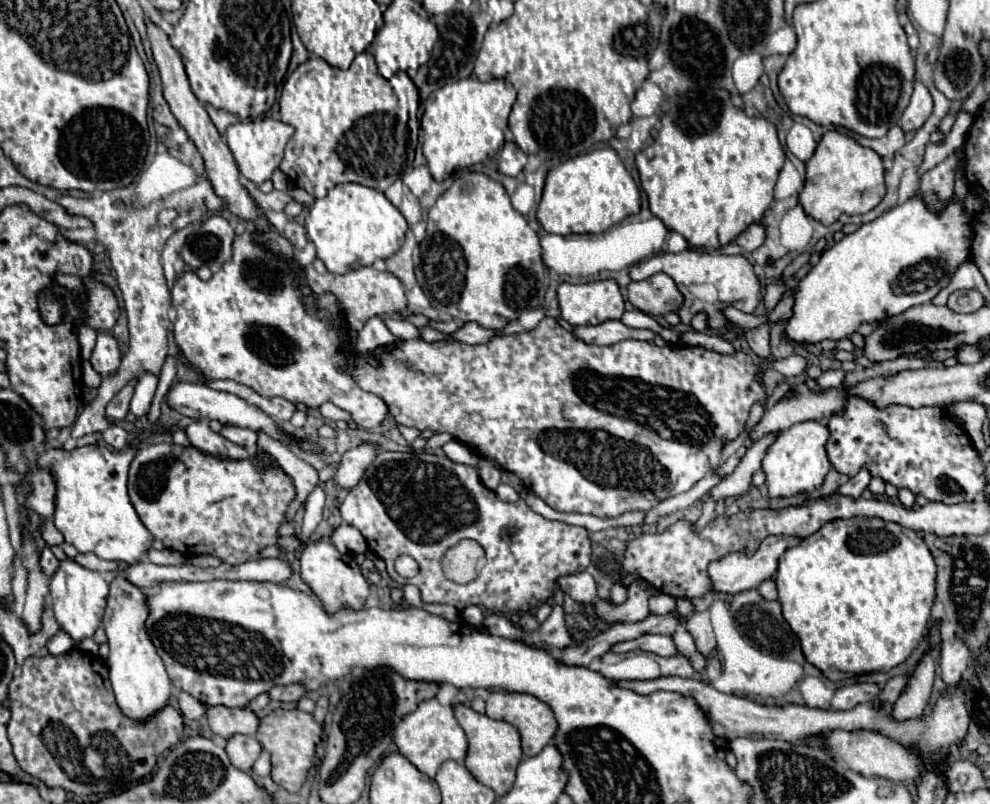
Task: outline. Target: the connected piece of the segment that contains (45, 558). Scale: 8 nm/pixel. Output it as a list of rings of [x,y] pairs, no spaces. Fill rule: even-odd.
[[[45,547],[45,549],[41,551],[41,559],[39,559],[39,563],[41,563],[43,573],[45,573],[47,577],[51,577],[51,575],[57,571],[57,563],[59,563],[59,559],[51,553],[49,547]]]

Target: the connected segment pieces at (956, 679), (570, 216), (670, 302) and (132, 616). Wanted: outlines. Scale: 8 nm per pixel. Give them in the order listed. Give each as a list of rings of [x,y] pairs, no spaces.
[[[959,639],[945,641],[941,647],[941,679],[947,689],[955,689],[967,671],[969,649]]]
[[[611,147],[595,149],[587,155],[573,157],[551,169],[545,181],[543,199],[537,207],[537,219],[547,233],[603,233],[619,225],[629,215],[639,213],[639,191],[623,167],[619,155]]]
[[[657,273],[645,281],[631,281],[627,287],[627,297],[631,305],[647,315],[665,315],[677,311],[683,303],[679,289],[669,283],[669,275]]]
[[[115,575],[115,579],[109,585],[109,597],[103,615],[103,629],[107,633],[109,643],[107,667],[115,699],[121,711],[131,719],[147,719],[149,715],[165,707],[167,699],[171,697],[171,683],[165,665],[161,663],[161,657],[157,655],[157,649],[153,647],[145,629],[147,617],[147,595],[139,587],[129,583],[123,575]]]

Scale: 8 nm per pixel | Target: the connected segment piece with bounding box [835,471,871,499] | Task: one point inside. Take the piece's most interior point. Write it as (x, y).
(854, 487)

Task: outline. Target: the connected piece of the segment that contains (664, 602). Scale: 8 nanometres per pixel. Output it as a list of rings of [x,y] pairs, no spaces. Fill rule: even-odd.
[[[657,595],[649,601],[649,609],[655,615],[665,615],[675,609],[675,599],[671,595]]]

